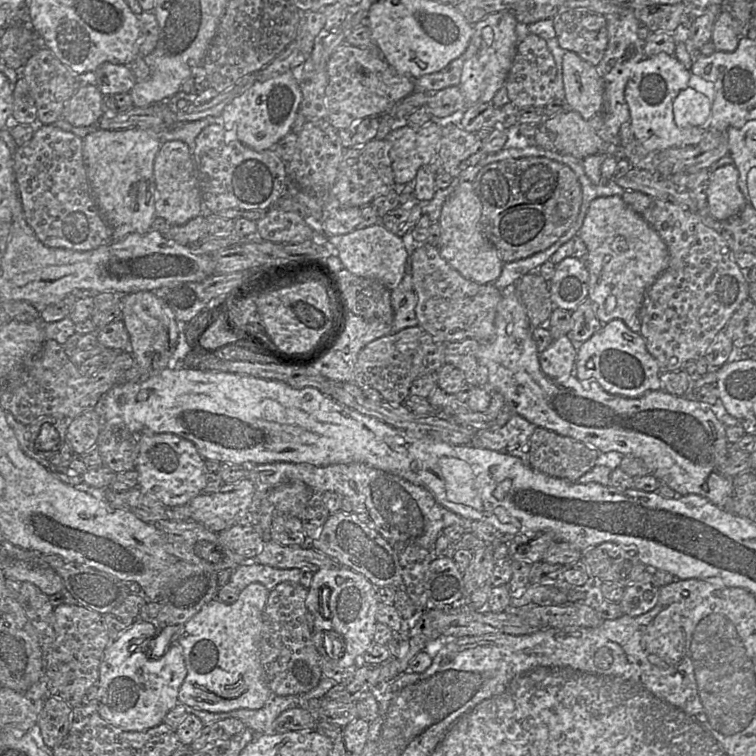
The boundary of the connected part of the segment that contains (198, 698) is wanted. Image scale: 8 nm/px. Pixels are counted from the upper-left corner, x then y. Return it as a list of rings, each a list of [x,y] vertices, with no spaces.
[[[261,583],[249,584],[232,604],[213,599],[179,630],[187,675],[178,700],[184,705],[211,712],[262,708],[271,690],[261,663],[263,611],[269,590]]]

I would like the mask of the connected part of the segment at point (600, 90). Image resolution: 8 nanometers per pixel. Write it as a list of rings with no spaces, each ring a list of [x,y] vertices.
[[[566,50],[563,57],[563,79],[566,103],[572,110],[585,120],[601,112],[605,83],[596,66]]]

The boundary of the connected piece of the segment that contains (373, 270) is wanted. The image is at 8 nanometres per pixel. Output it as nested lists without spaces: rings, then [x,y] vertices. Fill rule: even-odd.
[[[381,223],[326,239],[336,249],[344,269],[352,274],[376,280],[390,291],[402,281],[405,275],[408,251],[402,238],[388,231]]]

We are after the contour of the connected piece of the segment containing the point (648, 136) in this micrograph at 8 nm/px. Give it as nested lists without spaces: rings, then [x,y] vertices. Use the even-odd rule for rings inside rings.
[[[666,53],[645,57],[633,69],[625,89],[625,99],[630,110],[630,123],[635,139],[646,149],[665,150],[697,145],[708,132],[700,125],[680,126],[676,121],[675,102],[690,87],[691,74],[673,55]]]

